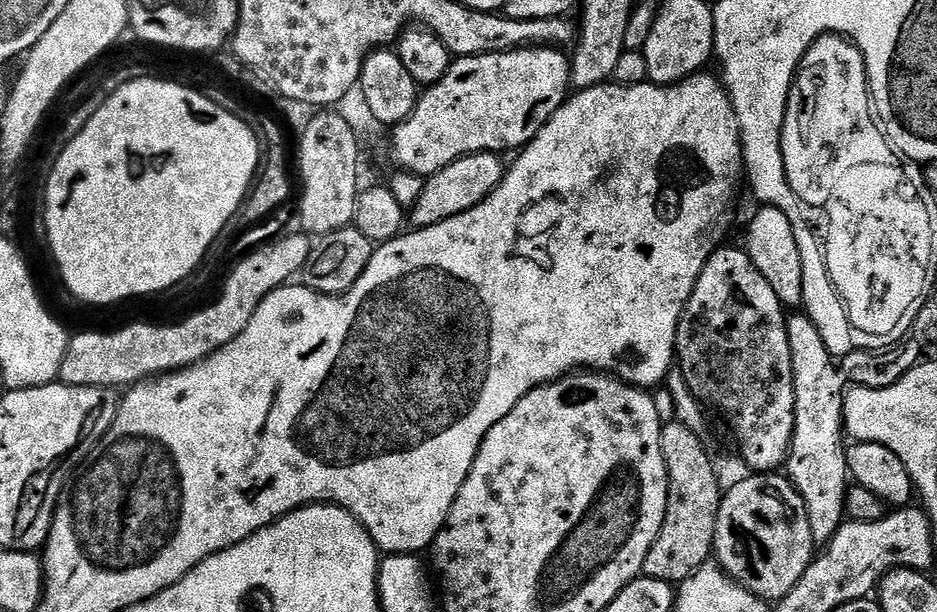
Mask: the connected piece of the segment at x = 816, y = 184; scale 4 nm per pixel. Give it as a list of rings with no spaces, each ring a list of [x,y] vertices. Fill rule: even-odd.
[[[835,34],[818,37],[806,50],[800,67],[796,69],[796,79],[788,95],[788,105],[782,126],[782,158],[786,166],[786,178],[800,199],[801,205],[809,209],[818,208],[825,217],[830,215],[830,202],[838,186],[840,174],[850,166],[870,164],[870,166],[890,166],[896,162],[892,156],[892,143],[884,134],[873,112],[872,93],[868,90],[868,71],[864,66],[864,56],[856,49],[853,41]]]

